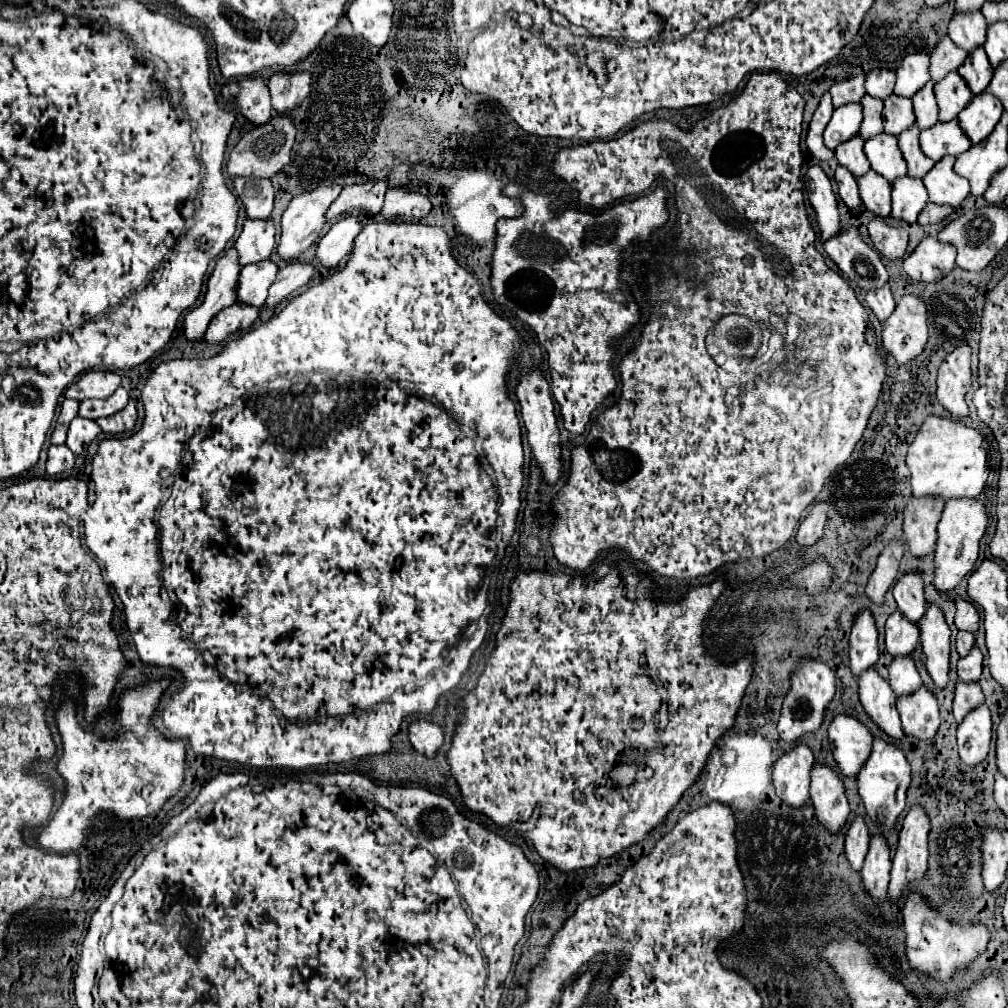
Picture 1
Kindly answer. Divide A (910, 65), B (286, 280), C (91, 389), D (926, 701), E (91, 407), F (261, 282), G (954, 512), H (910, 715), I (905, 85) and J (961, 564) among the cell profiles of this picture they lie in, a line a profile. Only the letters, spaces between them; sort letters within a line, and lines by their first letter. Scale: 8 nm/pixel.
A I
B
C
D H
E
F
G J

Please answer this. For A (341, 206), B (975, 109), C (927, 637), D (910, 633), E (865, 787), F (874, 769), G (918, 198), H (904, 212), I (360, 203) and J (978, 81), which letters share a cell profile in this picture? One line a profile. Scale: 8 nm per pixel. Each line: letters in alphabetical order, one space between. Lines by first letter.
A I
B
C
D
E F
G H
J

